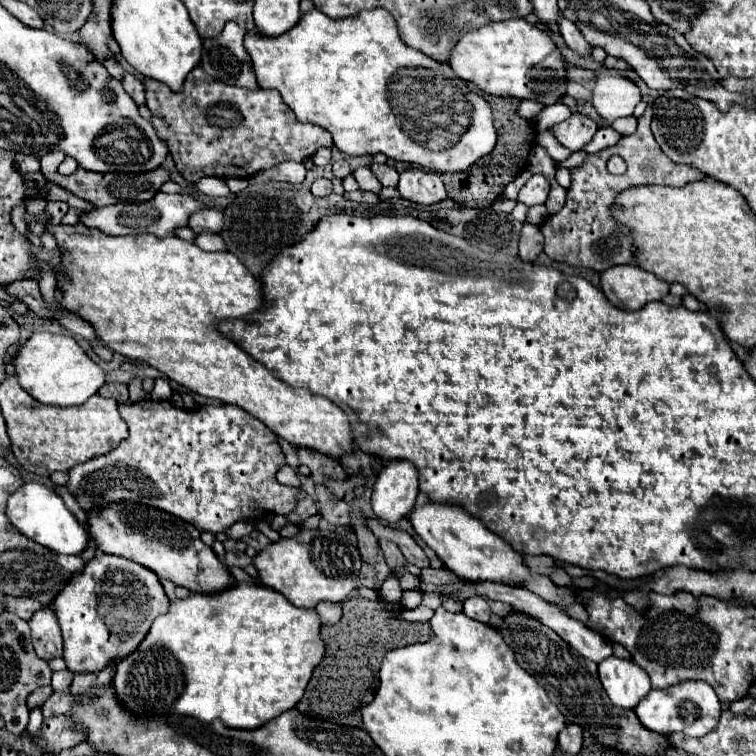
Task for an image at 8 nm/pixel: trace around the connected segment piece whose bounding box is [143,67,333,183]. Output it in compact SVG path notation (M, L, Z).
M195 67L181 93L173 93L155 79L145 79L147 107L153 113L153 127L167 143L177 169L189 183L201 177L253 177L283 161L303 161L319 147L333 147L331 133L313 123L297 121L275 89L241 89L211 81L209 75Z

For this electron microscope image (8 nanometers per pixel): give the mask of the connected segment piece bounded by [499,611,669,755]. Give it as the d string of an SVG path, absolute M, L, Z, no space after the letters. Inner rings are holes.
M511 611L503 617L503 627L499 631L509 649L513 649L517 663L539 681L539 685L549 693L549 699L557 703L569 723L597 727L599 741L619 751L639 751L647 755L657 755L663 747L669 747L665 735L645 729L633 709L619 709L609 701L597 675L597 663L581 657L553 629L545 627L541 621L521 611Z

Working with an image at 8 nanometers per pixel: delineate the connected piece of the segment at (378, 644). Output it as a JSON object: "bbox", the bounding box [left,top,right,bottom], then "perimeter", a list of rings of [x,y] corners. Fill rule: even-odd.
{"bbox":[297,597,431,727],"perimeter":[[[363,597],[345,601],[343,617],[339,619],[339,623],[321,627],[325,655],[321,663],[315,667],[303,699],[297,703],[297,709],[303,715],[319,719],[331,719],[335,715],[335,723],[349,727],[363,725],[361,719],[363,699],[367,699],[369,703],[377,691],[379,667],[383,657],[395,647],[427,641],[431,635],[427,623],[409,623],[393,615],[399,611],[401,607],[387,607],[383,601],[375,603]]]}

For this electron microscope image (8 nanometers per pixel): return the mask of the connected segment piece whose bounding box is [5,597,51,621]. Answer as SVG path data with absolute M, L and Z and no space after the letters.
M9 597L5 607L7 607L7 611L13 611L17 617L29 621L35 611L39 611L43 607L51 607L51 605L43 605L33 597Z

